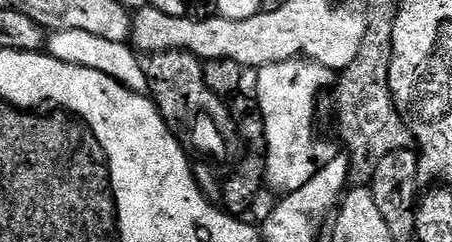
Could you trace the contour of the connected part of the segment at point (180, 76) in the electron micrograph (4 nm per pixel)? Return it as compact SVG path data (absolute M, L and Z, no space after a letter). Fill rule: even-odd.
M187 51L154 53L146 63L146 78L150 95L164 122L186 149L201 148L209 154L219 154L229 147L239 135L235 120L226 101L213 93L204 80L204 63Z

